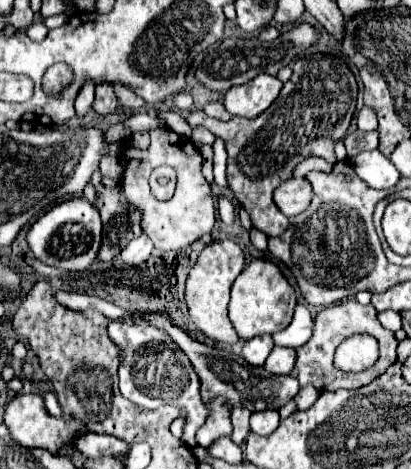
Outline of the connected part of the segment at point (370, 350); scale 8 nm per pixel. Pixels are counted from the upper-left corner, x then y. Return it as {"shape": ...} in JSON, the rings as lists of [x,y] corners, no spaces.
{"shape":[[[368,334],[350,336],[334,356],[334,366],[342,372],[364,372],[378,360],[378,342]]]}

